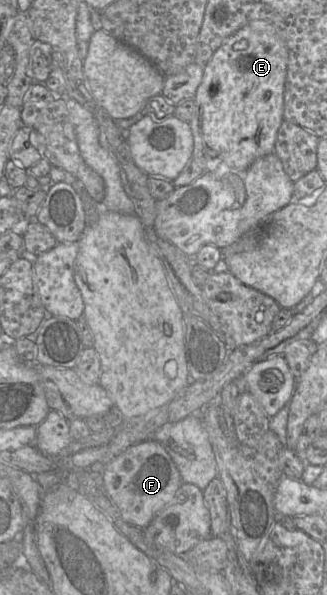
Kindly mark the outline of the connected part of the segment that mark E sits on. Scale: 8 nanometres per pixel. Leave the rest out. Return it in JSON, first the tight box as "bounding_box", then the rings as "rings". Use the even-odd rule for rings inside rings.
{"bounding_box":[190,20,288,178],"rings":[[[254,20],[240,28],[214,52],[205,64],[202,81],[194,97],[194,115],[190,121],[193,158],[205,172],[217,178],[225,173],[244,172],[258,158],[274,152],[278,130],[283,122],[284,86],[288,52],[274,26]]]}

